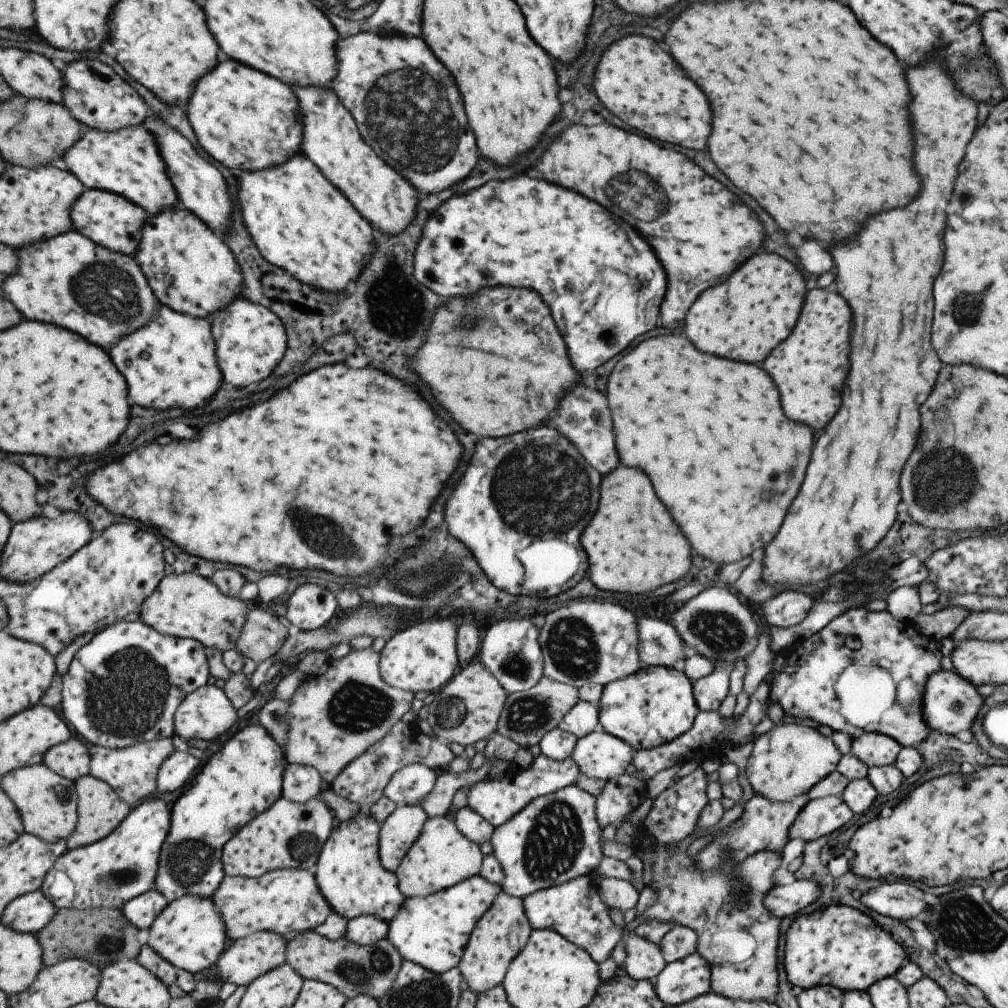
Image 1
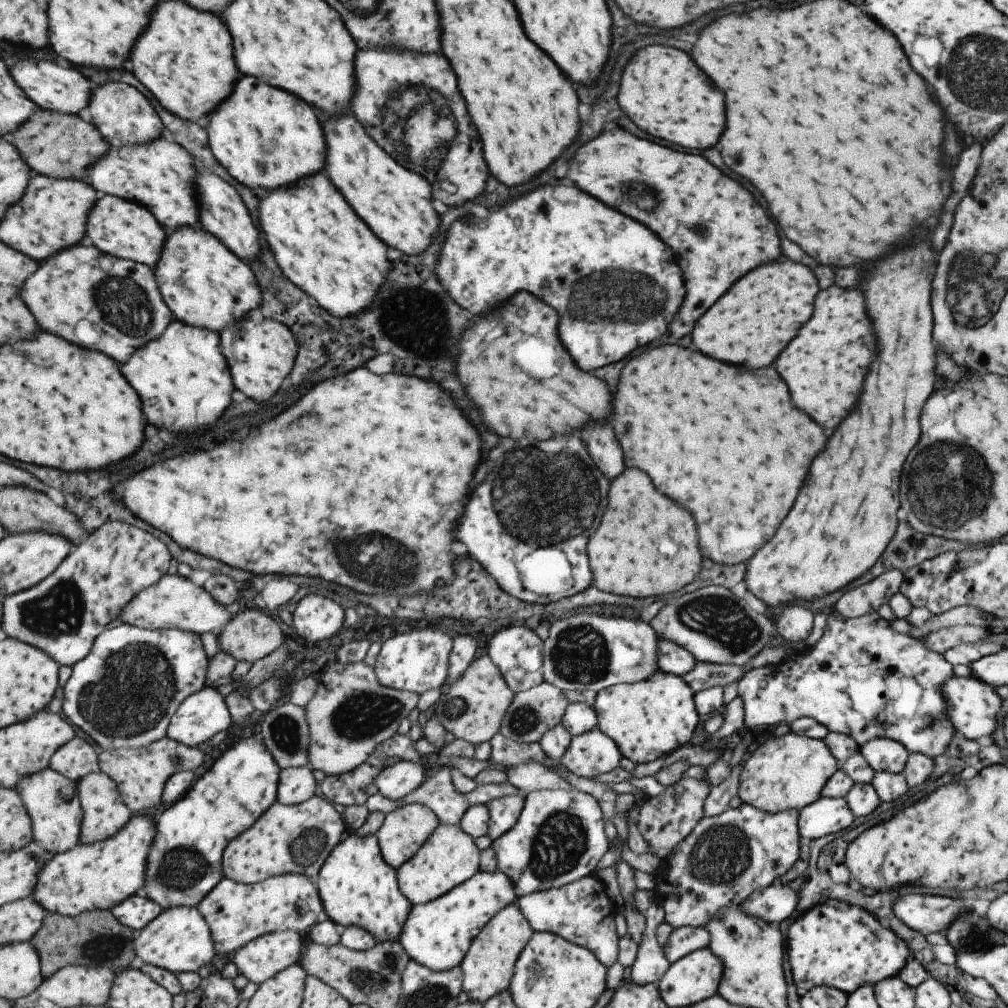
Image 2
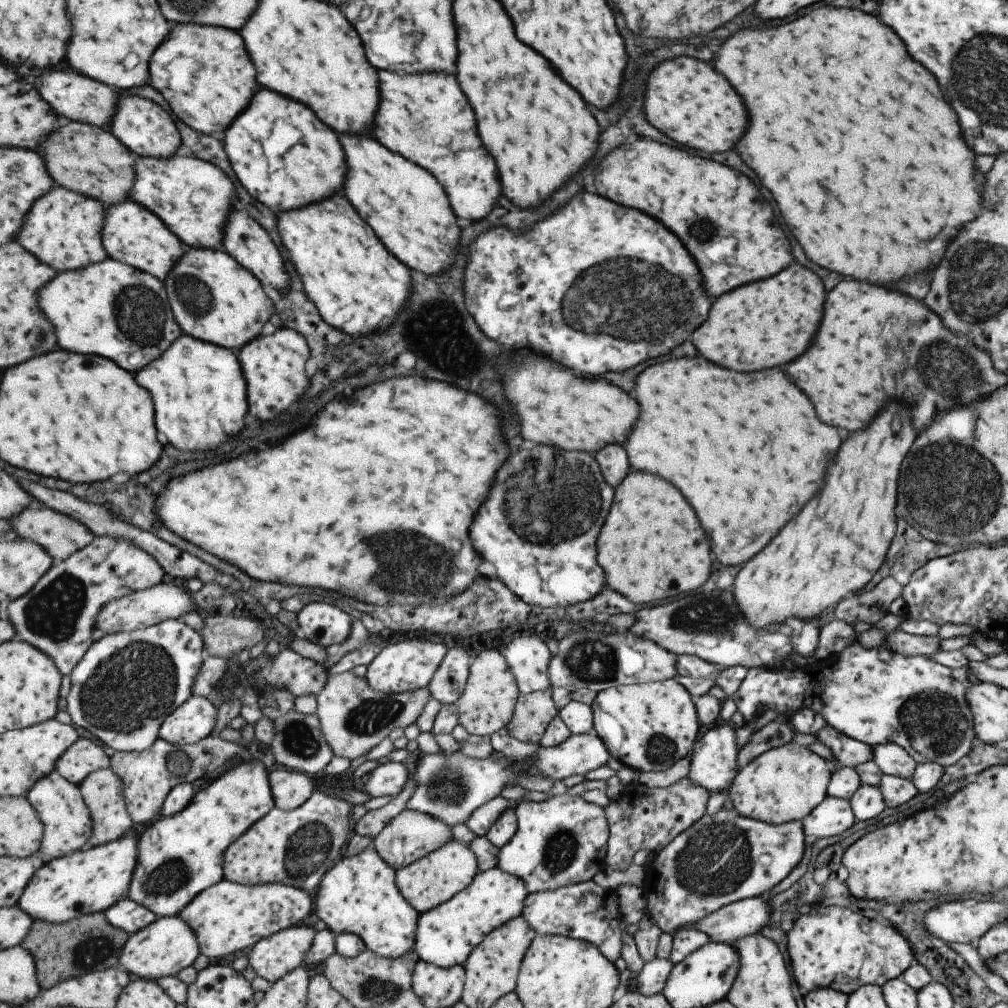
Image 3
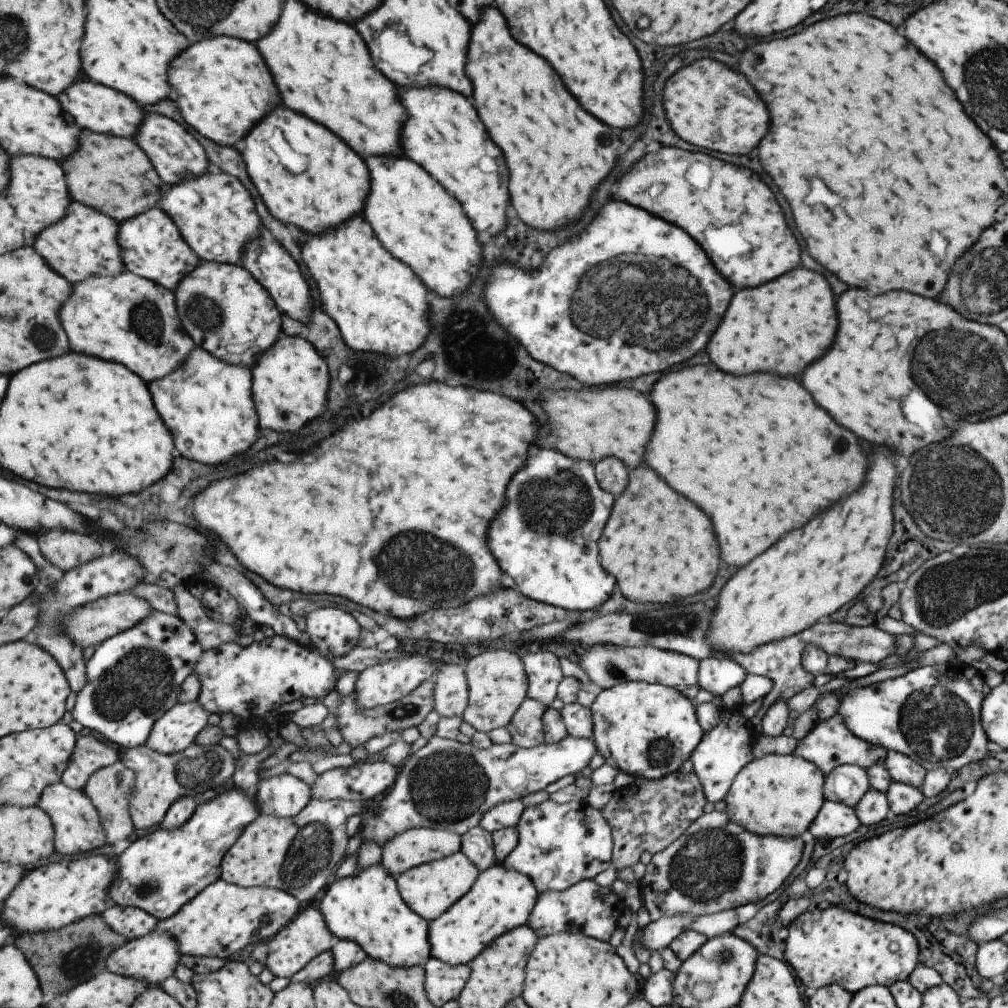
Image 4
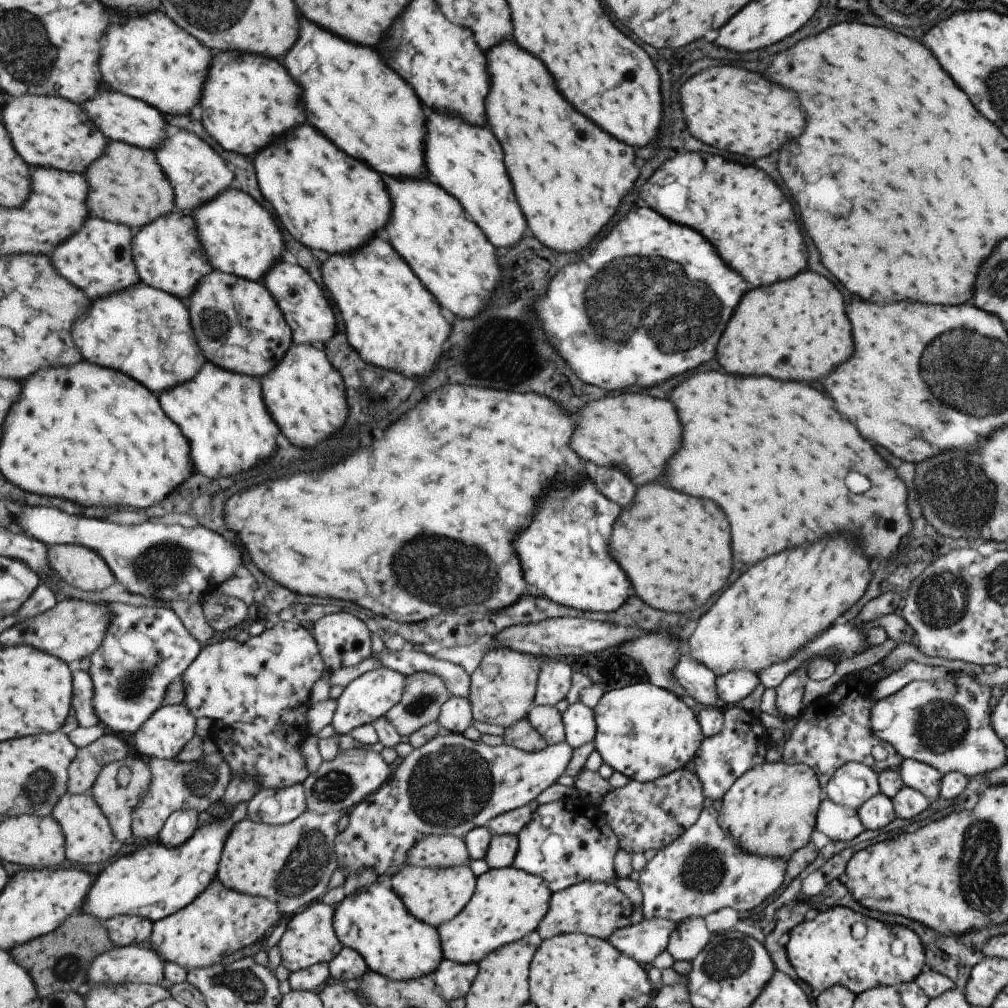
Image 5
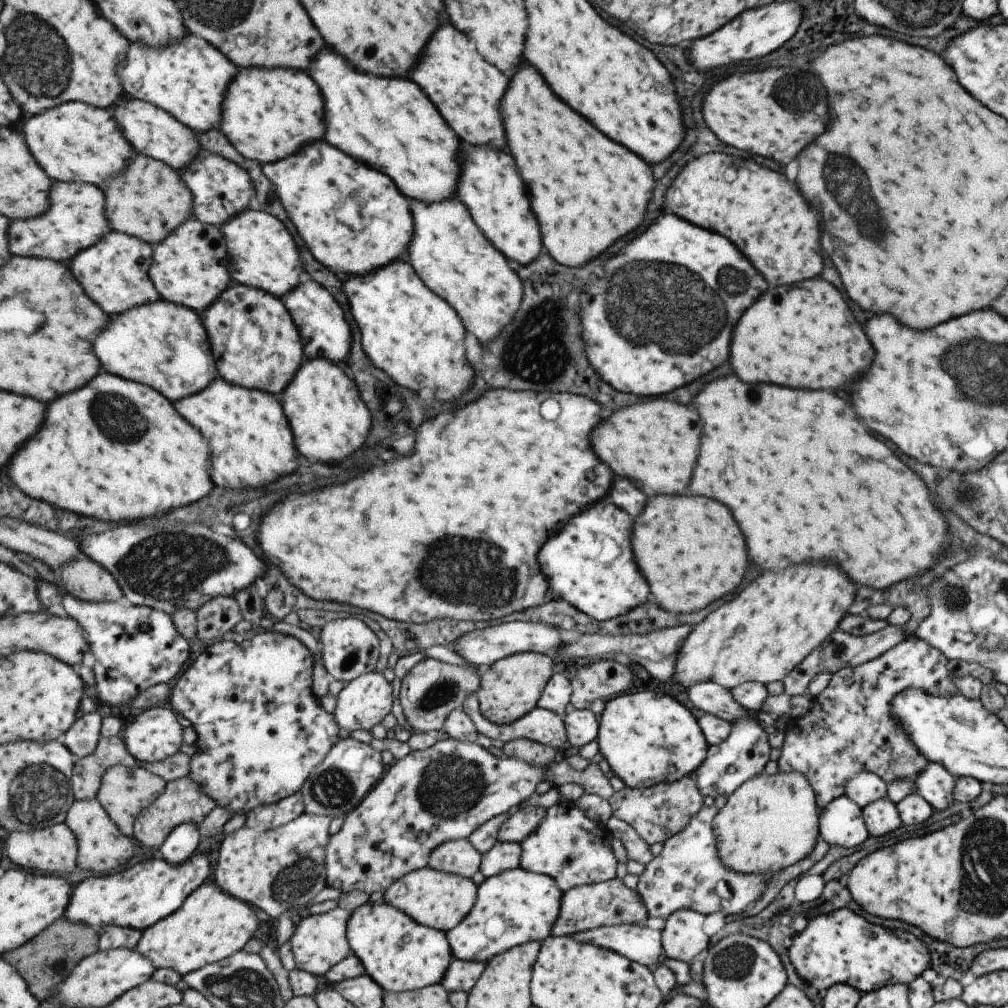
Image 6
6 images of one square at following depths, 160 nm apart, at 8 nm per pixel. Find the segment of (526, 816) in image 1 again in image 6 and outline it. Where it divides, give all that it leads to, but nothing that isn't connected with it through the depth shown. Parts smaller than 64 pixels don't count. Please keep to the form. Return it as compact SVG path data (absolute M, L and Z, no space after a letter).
M560 801L545 811L544 819L538 824L537 828L520 842L519 868L552 877L561 892L565 892L574 886L600 883L615 877L617 862L609 844L609 838L607 828L603 828L603 826L598 828L575 805Z

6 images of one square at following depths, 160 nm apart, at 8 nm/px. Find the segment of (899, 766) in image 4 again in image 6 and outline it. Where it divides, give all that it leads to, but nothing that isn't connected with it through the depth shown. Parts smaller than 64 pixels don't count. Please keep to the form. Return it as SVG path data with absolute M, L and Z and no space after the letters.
M929 763L915 778L916 793L935 810L946 809L955 802L952 790L955 777L940 764Z

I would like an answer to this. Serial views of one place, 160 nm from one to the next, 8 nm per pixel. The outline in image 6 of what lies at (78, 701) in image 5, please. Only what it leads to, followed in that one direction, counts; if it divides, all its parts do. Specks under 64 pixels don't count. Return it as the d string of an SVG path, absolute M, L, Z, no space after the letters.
M104 712L87 713L77 720L75 726L60 736L64 745L71 750L75 758L82 759L92 755L98 747L101 737L101 722Z

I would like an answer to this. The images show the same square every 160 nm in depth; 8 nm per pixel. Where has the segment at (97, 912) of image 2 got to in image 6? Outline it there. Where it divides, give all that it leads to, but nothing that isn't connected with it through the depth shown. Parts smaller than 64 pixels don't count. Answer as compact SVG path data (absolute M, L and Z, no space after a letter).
M65 916L57 919L49 925L35 939L30 940L21 948L4 954L4 959L27 981L33 996L37 1000L45 1000L53 991L56 991L59 984L64 983L72 974L73 969L88 956L99 952L100 941L103 935L100 930L86 925L85 923L74 923Z

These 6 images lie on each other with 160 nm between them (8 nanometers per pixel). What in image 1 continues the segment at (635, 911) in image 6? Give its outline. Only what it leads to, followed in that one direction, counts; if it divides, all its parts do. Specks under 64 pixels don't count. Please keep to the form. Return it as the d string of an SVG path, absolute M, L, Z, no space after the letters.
M581 875L567 882L532 892L524 896L523 907L533 929L551 929L584 950L595 964L607 960L615 944L620 941L622 930L611 920L608 906L598 895L593 880Z

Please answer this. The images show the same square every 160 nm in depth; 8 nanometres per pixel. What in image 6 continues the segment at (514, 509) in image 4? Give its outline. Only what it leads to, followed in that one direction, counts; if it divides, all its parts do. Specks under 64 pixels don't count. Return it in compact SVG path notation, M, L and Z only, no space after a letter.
M595 504L569 520L541 548L541 564L549 572L549 591L593 620L606 621L643 604L649 588L633 566L631 518L612 504Z

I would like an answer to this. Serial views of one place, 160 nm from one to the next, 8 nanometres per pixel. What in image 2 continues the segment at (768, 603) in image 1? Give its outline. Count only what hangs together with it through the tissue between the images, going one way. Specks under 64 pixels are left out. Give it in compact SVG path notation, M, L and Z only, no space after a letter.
M791 604L789 608L776 610L775 626L776 632L781 636L785 642L803 642L807 636L809 636L809 630L811 630L811 622L814 614L811 614L809 610L801 608L799 604Z

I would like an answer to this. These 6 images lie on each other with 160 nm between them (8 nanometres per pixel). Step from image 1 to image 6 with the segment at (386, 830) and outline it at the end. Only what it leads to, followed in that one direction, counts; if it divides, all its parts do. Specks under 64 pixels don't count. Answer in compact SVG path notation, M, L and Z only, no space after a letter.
M459 839L443 843L432 852L429 867L472 878L482 870L484 854L470 839Z

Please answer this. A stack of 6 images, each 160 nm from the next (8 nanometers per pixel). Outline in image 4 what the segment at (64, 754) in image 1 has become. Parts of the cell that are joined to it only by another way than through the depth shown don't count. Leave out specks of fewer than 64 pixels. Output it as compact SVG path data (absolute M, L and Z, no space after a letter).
M93 734L80 736L62 782L68 784L69 788L83 791L97 771L115 764L118 760L117 750L99 740L97 736Z

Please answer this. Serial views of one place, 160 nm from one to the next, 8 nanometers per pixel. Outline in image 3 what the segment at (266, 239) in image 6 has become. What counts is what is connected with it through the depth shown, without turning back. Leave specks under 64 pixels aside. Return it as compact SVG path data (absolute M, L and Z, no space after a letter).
M133 152L136 158L137 180L130 200L145 205L161 220L168 224L177 238L188 247L213 248L222 250L222 243L225 240L225 224L229 220L229 214L236 204L237 185L229 176L229 173L212 162L192 156L175 156L170 159L158 159L155 157L141 157Z

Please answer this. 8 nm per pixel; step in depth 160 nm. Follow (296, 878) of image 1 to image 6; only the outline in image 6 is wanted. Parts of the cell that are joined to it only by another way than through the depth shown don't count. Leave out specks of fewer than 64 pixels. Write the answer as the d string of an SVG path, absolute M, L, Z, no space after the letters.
M205 883L185 900L181 908L145 930L135 950L152 960L157 969L171 969L184 977L245 948L257 928L259 918L252 905Z

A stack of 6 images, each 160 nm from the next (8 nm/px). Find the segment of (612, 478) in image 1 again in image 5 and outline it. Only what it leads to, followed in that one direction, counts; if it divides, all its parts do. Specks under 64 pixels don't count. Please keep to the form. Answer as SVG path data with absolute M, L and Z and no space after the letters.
M647 484L637 488L629 508L623 508L613 524L609 548L619 568L633 584L635 594L651 608L659 608L665 612L681 612L681 606L677 604L685 600L685 596L689 596L695 604L703 604L709 594L715 594L723 588L731 572L729 526L721 508L711 500L691 498L661 484Z

